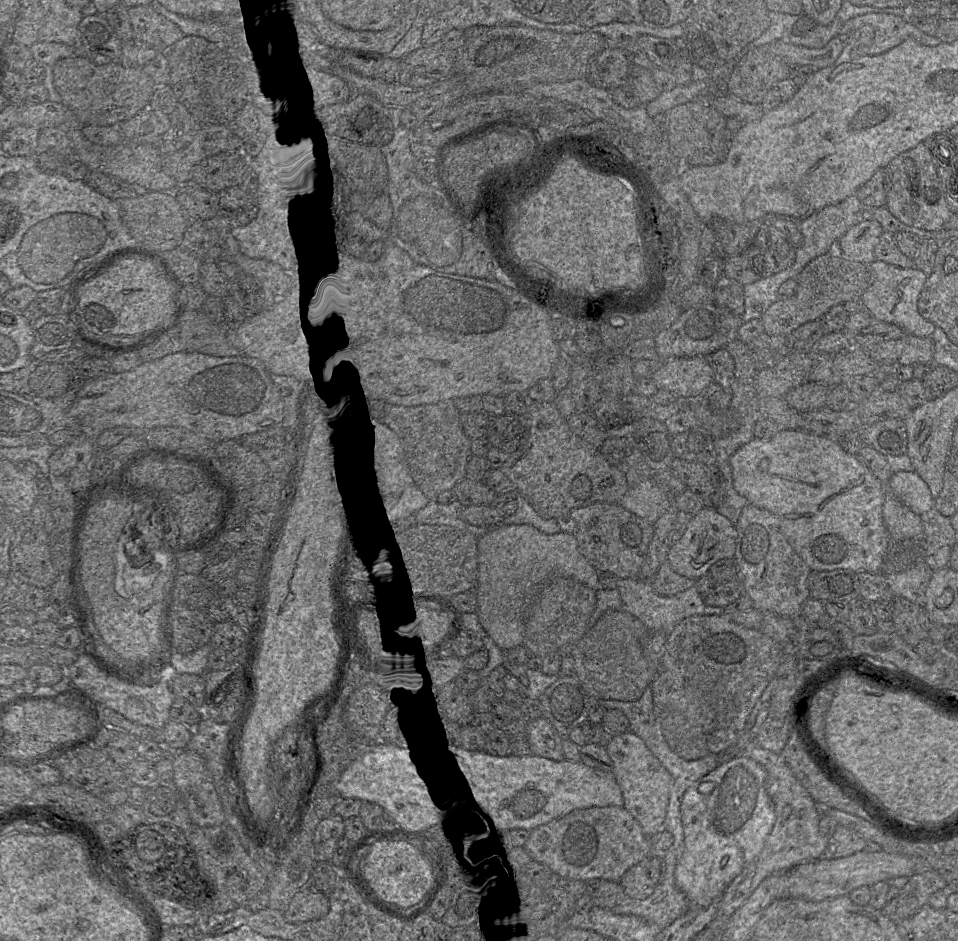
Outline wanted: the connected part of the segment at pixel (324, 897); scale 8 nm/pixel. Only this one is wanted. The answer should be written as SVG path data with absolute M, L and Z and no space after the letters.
M310 885L299 891L284 912L289 922L303 923L325 917L330 910L328 895Z

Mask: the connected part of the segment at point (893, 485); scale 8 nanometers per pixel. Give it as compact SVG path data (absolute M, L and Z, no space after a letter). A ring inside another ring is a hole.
M916 471L893 473L888 481L888 488L904 505L918 515L935 506L935 499L927 483Z

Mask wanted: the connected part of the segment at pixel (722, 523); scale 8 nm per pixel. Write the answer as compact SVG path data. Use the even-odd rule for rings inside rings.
M703 508L693 515L681 539L670 547L667 561L679 575L698 580L709 575L711 566L717 561L734 558L736 546L737 531L735 525L715 509Z

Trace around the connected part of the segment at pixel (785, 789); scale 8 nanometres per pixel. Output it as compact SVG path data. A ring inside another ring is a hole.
M755 737L742 755L753 759L765 770L765 789L775 810L772 830L765 840L763 849L756 857L756 871L752 880L752 891L754 891L770 875L782 873L803 862L820 859L830 837L824 837L819 832L821 808L794 776L780 753L762 748Z

